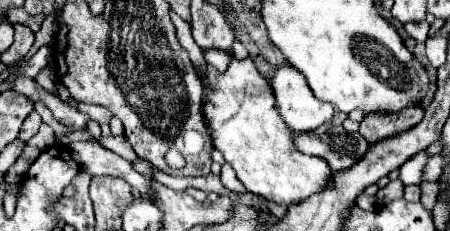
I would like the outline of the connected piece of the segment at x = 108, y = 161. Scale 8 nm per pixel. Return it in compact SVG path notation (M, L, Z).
M73 142L73 144L69 144L69 148L71 148L73 160L85 172L89 172L93 176L117 176L117 178L123 178L133 188L137 188L143 198L151 198L151 190L149 190L151 178L145 178L139 172L135 172L131 162L127 162L125 158L117 156L115 152L103 148L97 142Z

